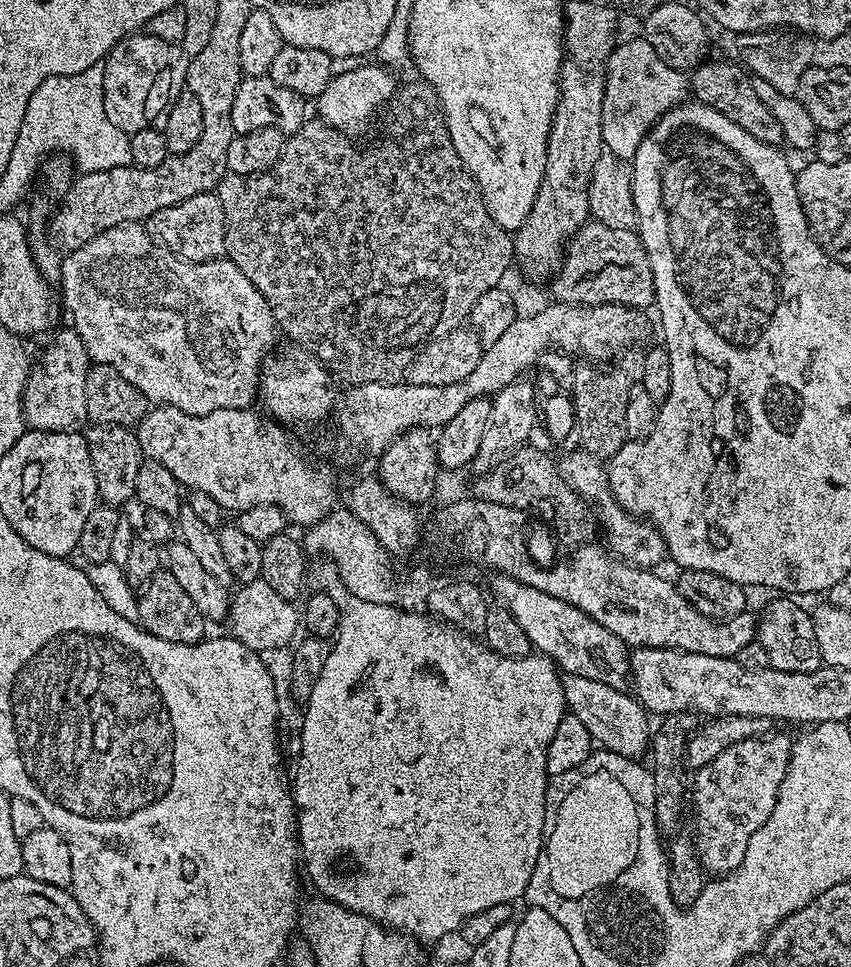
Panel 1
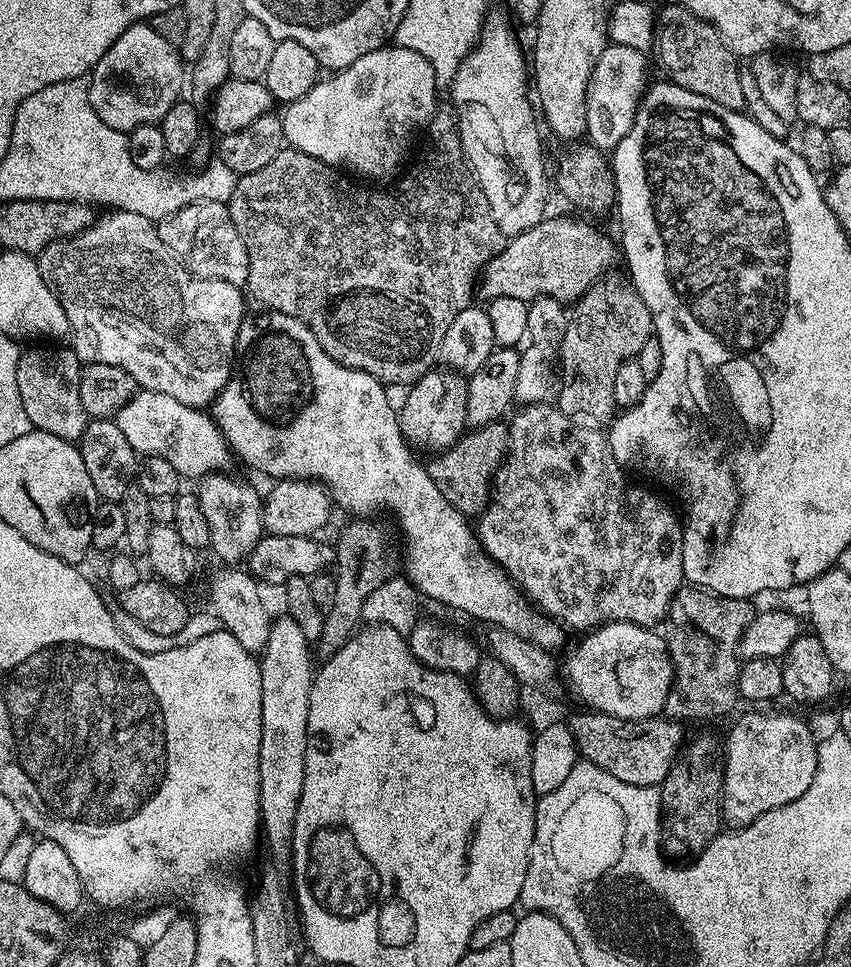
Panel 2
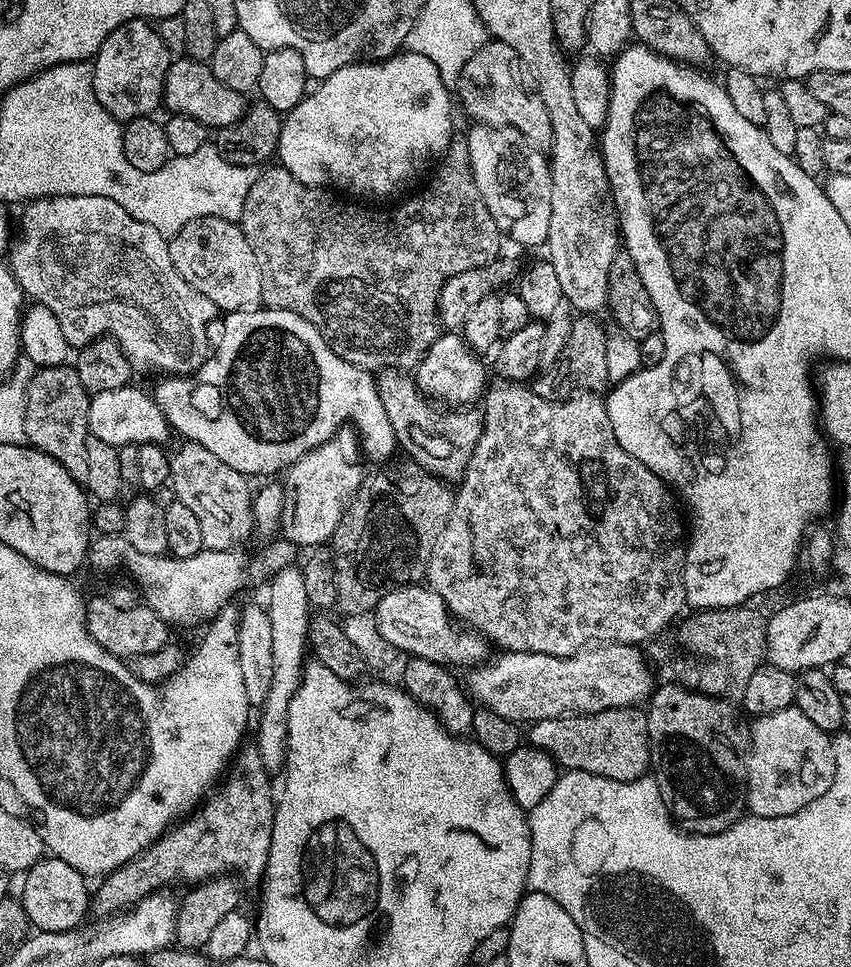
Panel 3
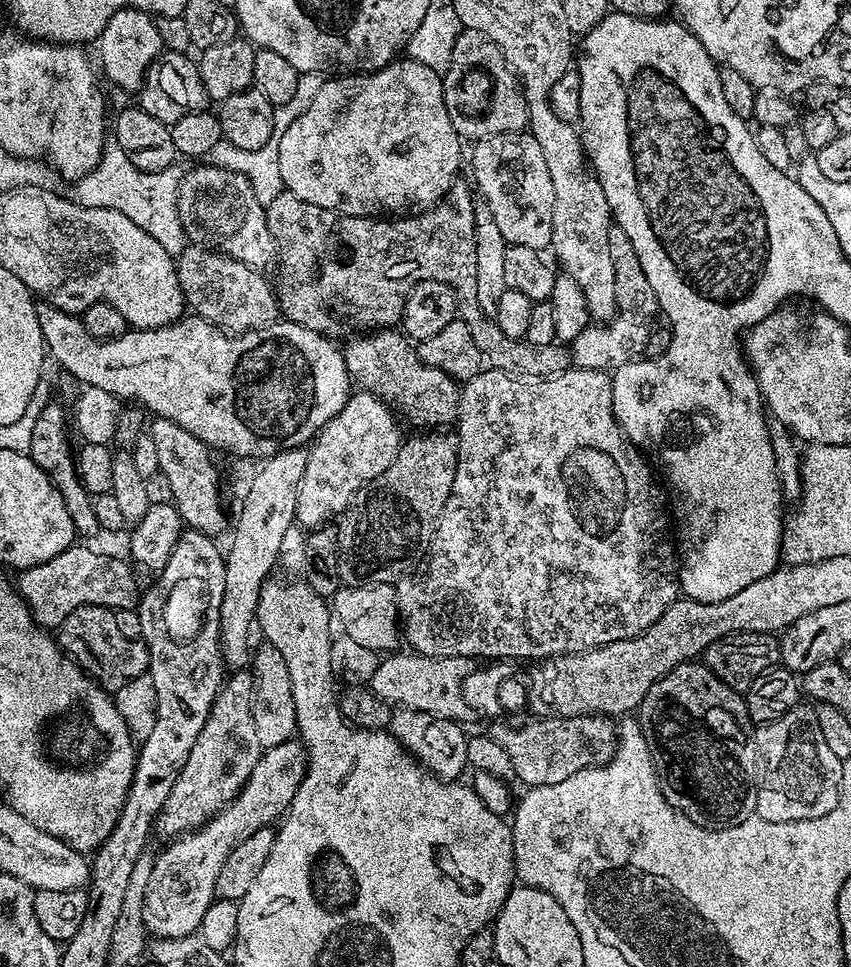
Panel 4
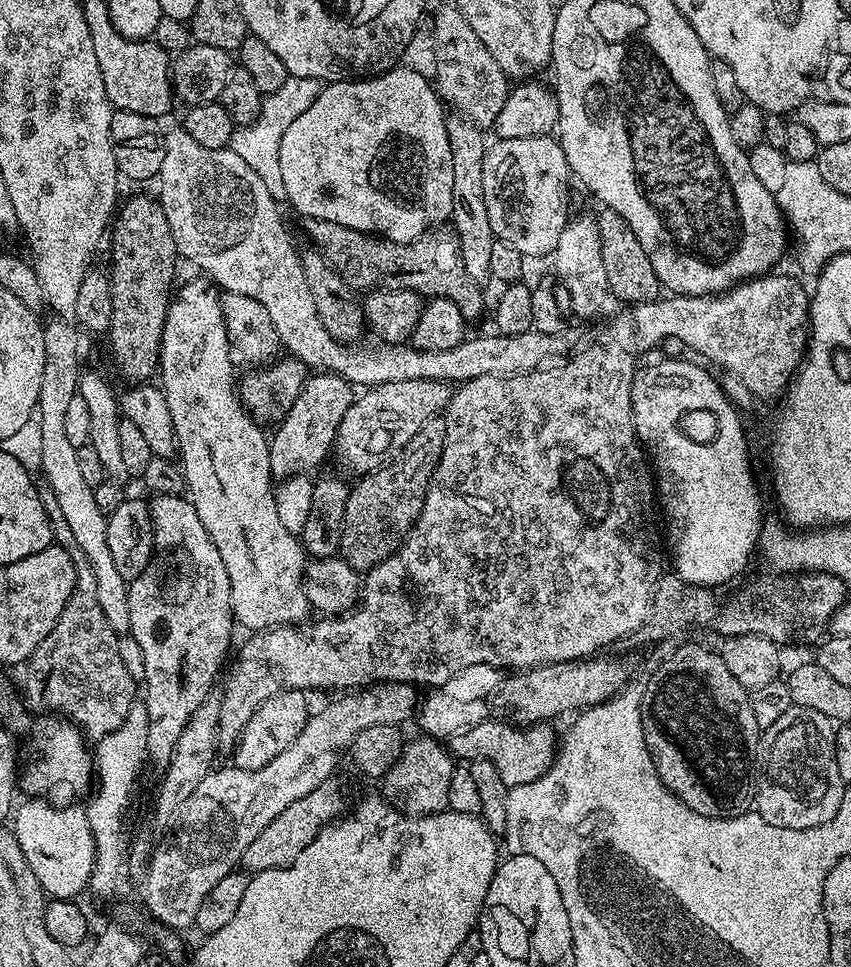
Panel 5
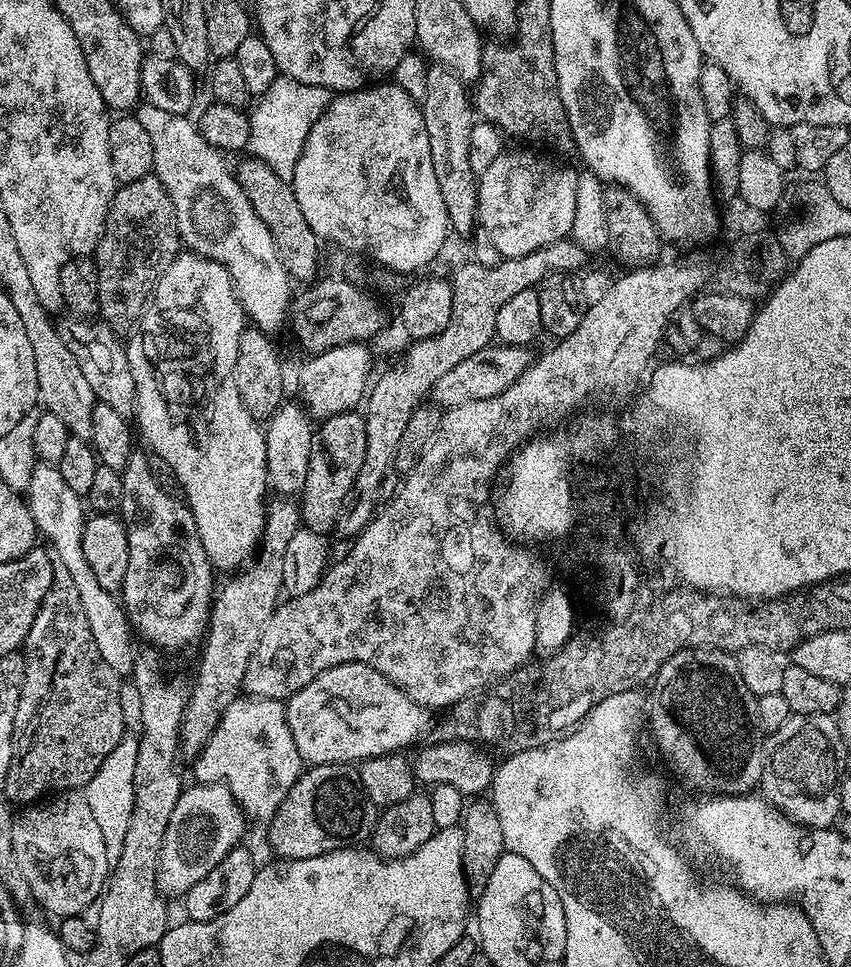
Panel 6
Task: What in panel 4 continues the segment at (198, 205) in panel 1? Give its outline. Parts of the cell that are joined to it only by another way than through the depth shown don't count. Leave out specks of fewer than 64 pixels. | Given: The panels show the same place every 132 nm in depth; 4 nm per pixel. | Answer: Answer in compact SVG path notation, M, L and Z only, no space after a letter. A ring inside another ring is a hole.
M185 247L183 254L178 258L176 273L178 274L180 289L184 291L185 305L195 315L202 317L210 324L215 324L217 328L229 334L265 328L277 323L278 317L281 315L277 293L274 291L273 285L272 288L268 285L268 280L264 277L263 271L246 266L242 262L224 256L211 248Z

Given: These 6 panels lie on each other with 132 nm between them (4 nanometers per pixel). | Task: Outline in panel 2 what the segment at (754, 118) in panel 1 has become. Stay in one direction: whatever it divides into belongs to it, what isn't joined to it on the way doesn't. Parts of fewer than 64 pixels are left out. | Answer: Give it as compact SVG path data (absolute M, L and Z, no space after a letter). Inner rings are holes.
M672 2L659 9L658 28L660 64L668 71L667 79L671 83L682 86L682 90L702 94L702 98L710 98L710 102L718 102L718 106L726 106L735 112L744 108L741 65L736 65L739 64L737 56L729 50L728 43L713 24L698 18L680 3Z

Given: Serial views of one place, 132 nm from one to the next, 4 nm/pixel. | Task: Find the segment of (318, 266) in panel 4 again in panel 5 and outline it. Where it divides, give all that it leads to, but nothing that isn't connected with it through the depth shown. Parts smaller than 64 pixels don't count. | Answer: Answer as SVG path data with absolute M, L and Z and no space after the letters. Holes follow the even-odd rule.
M305 219L304 232L309 236L311 247L319 250L323 253L325 259L328 260L328 264L341 276L344 281L348 283L349 288L353 290L359 290L359 288L364 288L363 290L375 290L378 288L409 288L411 292L418 292L421 296L425 298L435 298L441 296L446 298L450 302L454 302L454 306L458 306L458 310L462 310L462 318L466 322L472 322L476 320L484 312L484 296L482 293L481 285L475 284L470 278L470 274L466 274L466 266L462 266L462 254L460 253L460 247L458 246L458 238L456 233L449 230L447 227L440 226L431 232L425 232L424 235L419 236L416 240L410 241L408 244L395 244L392 240L386 240L379 236L373 236L366 232L359 232L358 230L350 230L346 226L338 226L336 222L326 222L325 220L309 220Z

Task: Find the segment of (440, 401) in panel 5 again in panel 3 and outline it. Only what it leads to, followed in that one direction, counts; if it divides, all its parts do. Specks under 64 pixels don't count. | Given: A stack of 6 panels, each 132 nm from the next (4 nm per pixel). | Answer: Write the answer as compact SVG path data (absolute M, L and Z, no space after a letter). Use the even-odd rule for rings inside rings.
M345 426L322 442L322 446L302 454L298 462L287 468L282 476L284 497L279 526L283 539L301 549L331 541L334 530L338 530L338 522L342 522L342 514L346 514L354 494L364 481L366 468L360 465L360 456L362 445L359 435L355 428Z

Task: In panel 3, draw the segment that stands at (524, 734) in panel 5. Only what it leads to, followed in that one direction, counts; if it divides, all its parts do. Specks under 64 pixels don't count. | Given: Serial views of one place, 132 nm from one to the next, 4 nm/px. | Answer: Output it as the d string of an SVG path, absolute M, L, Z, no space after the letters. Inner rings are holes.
M636 706L537 720L527 729L526 740L531 747L552 757L564 770L630 782L639 780L650 768L648 718Z

